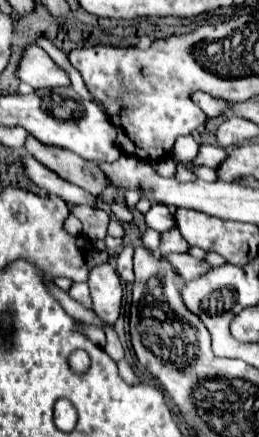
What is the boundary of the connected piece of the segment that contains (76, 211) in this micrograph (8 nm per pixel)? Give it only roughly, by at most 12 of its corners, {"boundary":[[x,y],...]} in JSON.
{"boundary":[[70,206],[84,236],[104,248],[108,213],[89,206]]}

